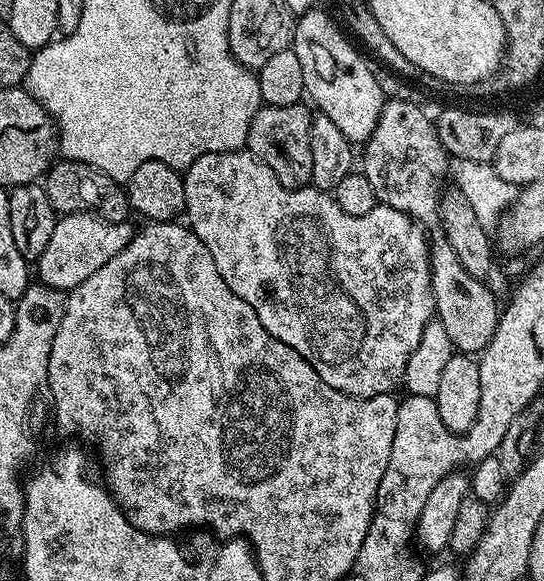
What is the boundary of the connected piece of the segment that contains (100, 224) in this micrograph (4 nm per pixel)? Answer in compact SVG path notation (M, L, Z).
M66 214L58 217L55 224L55 232L51 232L51 240L47 244L47 248L43 248L43 256L35 259L35 274L39 277L40 285L50 286L62 292L73 290L79 284L83 284L83 280L87 280L87 276L91 276L91 272L99 272L99 268L103 268L103 264L107 264L107 260L111 260L111 256L115 256L119 252L123 252L123 248L127 248L127 244L134 236L134 227L129 227L128 221L108 222L103 220L97 214Z

